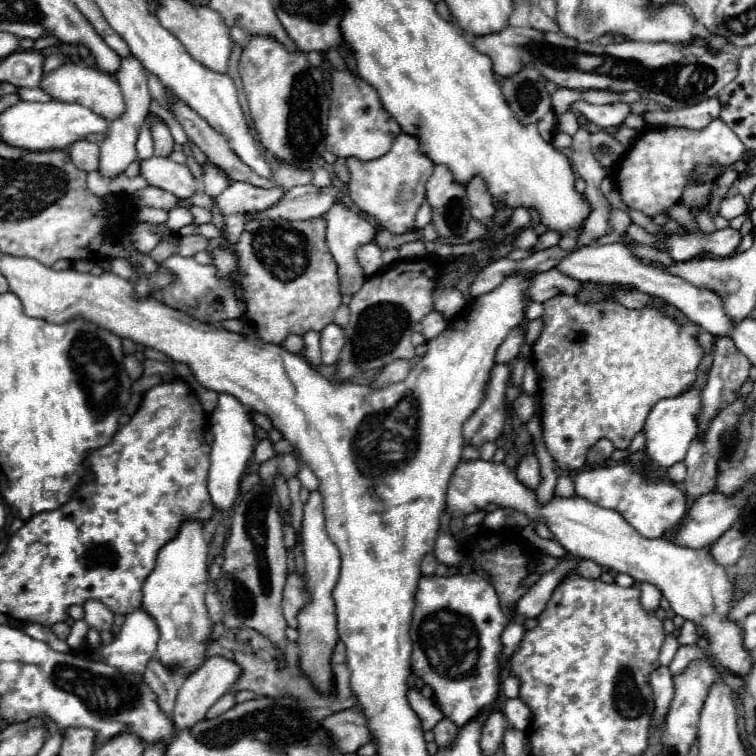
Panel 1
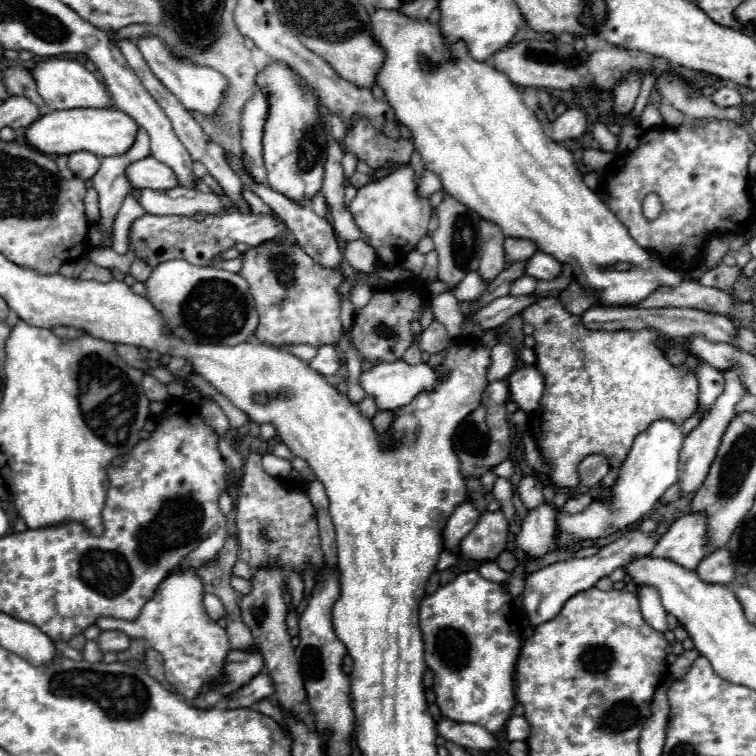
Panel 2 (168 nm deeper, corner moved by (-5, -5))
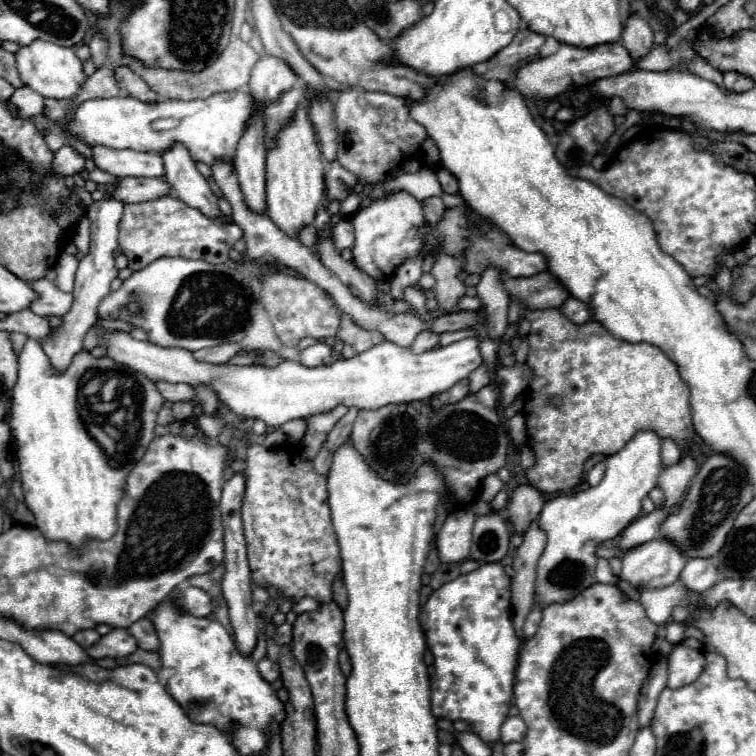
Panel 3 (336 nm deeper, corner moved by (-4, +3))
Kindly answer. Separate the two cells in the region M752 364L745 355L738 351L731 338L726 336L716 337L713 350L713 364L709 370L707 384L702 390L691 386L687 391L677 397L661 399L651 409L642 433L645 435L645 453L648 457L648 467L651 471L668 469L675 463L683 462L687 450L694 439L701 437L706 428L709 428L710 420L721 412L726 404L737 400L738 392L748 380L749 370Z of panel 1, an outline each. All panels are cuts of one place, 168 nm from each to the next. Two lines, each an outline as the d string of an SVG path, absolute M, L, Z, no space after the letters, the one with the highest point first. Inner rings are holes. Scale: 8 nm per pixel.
M720 335L716 337L713 350L713 364L711 370L709 370L707 384L701 392L699 437L706 431L706 428L709 428L710 420L714 419L714 416L718 415L718 412L721 412L722 408L726 407L726 404L734 403L734 400L737 400L742 384L745 384L745 381L748 380L751 367L752 364L749 362L749 359L742 355L741 351L738 351L731 338Z
M691 386L687 391L677 397L661 399L651 409L642 433L645 435L645 453L648 457L648 467L651 471L668 469L675 463L683 462L687 450L694 439L698 438L699 416L701 412L702 390Z

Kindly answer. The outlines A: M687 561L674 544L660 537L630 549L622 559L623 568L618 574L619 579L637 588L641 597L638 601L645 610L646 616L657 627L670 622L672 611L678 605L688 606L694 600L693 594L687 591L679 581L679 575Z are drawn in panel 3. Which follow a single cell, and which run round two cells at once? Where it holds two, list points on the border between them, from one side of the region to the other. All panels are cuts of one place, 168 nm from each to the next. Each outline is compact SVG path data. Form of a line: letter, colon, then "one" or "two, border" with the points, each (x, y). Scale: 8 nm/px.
A: two, border (678, 581), (664, 587), (644, 589), (640, 593)

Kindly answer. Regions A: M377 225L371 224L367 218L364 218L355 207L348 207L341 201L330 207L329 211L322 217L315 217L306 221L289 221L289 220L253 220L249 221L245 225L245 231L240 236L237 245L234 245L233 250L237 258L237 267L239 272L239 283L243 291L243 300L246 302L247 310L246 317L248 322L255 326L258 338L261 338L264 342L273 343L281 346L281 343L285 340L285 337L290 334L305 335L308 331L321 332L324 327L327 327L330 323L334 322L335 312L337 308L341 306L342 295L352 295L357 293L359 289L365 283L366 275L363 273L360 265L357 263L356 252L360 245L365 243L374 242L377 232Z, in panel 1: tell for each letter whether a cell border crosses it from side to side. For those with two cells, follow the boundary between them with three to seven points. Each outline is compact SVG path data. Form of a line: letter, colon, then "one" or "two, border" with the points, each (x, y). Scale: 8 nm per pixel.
A: two, border (324, 216), (325, 242), (337, 266), (339, 289), (342, 294)

